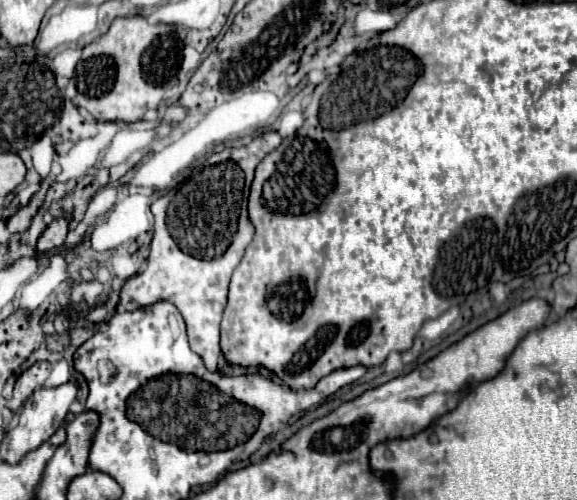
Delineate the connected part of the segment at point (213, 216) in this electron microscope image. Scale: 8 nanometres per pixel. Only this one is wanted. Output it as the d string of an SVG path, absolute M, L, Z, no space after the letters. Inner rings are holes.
M265 132L247 146L225 148L223 152L193 166L191 176L185 182L169 194L157 198L151 204L155 214L155 230L147 270L129 278L121 288L121 306L125 310L137 310L161 300L175 304L187 324L191 350L203 358L205 368L211 372L217 372L217 358L221 354L219 322L227 304L229 278L255 234L255 228L247 216L247 198L253 172L255 166L279 144L281 136L277 132ZM171 236L177 236L179 248L171 248Z

